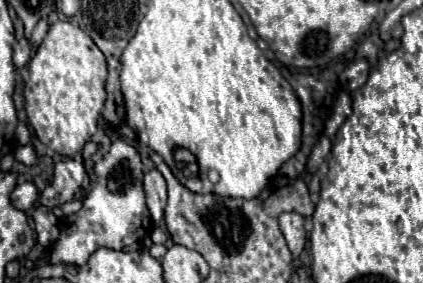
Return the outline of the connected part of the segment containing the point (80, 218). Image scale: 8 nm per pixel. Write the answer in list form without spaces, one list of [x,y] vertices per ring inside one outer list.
[[[115,140],[109,148],[109,152],[95,164],[93,168],[95,174],[95,182],[93,188],[89,190],[89,194],[81,200],[83,206],[79,212],[67,216],[61,222],[61,234],[59,240],[55,242],[53,250],[51,250],[51,264],[75,264],[81,266],[85,264],[85,260],[89,260],[89,256],[99,248],[99,246],[107,246],[113,250],[123,250],[125,246],[131,246],[133,242],[141,242],[151,230],[153,230],[153,222],[145,204],[145,190],[143,190],[143,176],[145,176],[145,164],[137,152],[137,148],[125,140]]]

